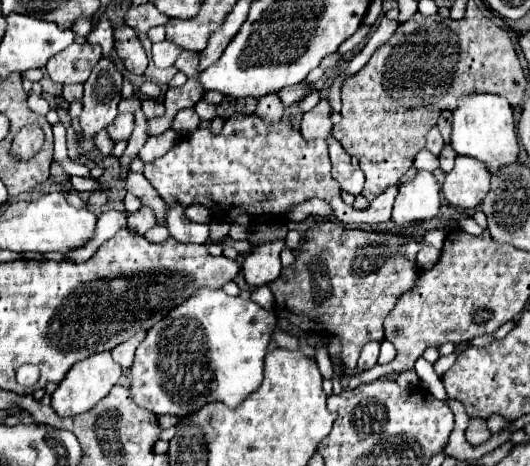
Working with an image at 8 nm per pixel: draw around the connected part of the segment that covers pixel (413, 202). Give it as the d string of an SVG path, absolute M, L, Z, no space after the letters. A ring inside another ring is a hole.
M418 172L418 176L400 186L392 208L392 222L398 230L412 228L420 222L428 222L438 216L440 186L430 172Z

